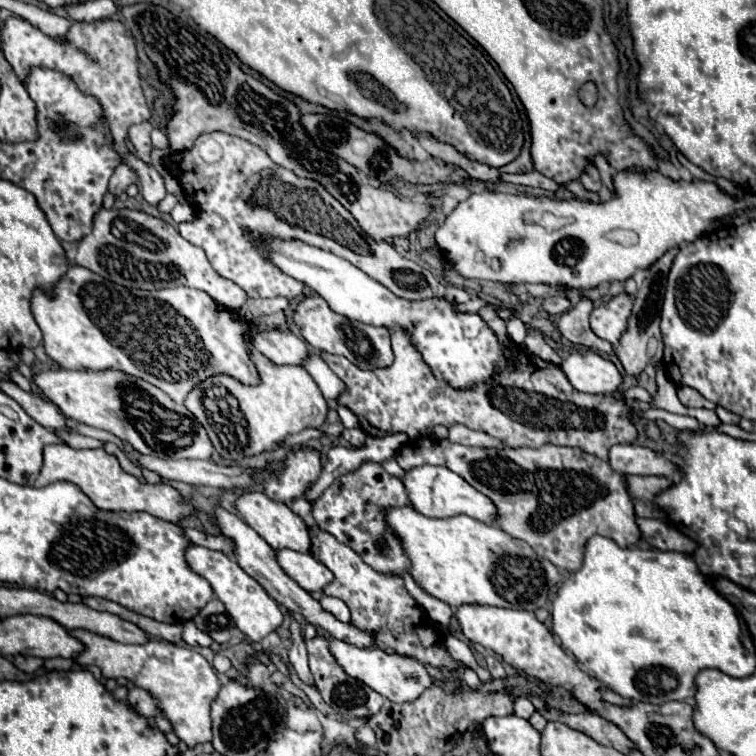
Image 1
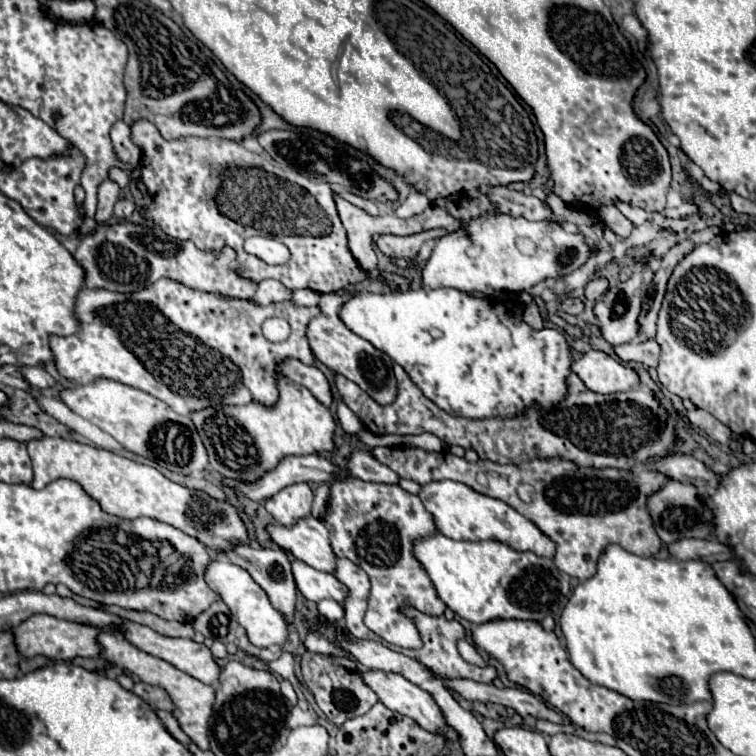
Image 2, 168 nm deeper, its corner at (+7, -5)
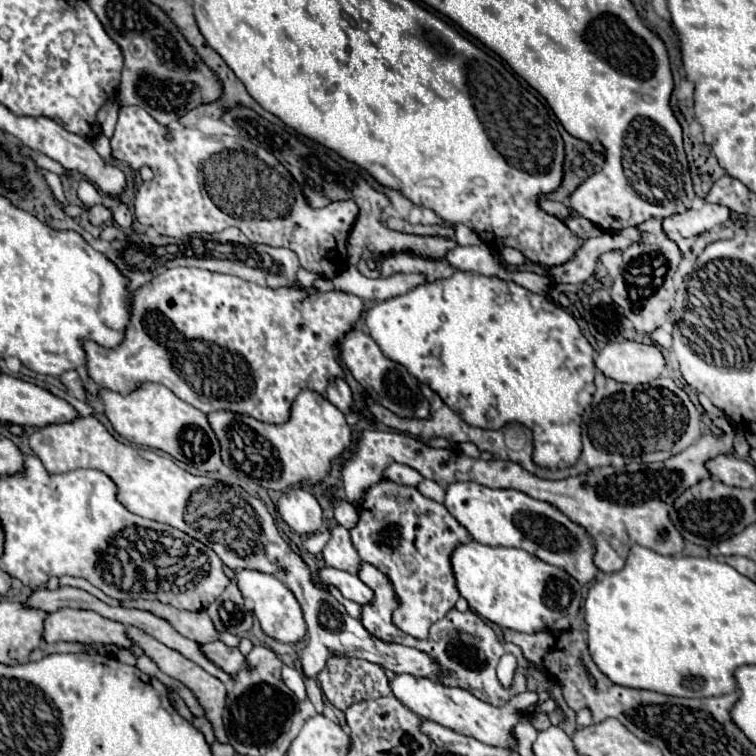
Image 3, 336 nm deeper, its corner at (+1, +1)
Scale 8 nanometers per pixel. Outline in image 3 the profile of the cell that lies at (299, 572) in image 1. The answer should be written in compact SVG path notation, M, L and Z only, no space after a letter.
M318 567L316 573L318 573L318 579L322 585L338 587L338 591L350 601L366 605L372 599L372 591L356 575L352 575L348 571L340 571L340 569L332 569L332 567Z

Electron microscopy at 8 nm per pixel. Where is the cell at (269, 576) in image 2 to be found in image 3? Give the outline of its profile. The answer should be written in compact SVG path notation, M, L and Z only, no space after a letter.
M324 529L324 531L320 531L320 533L302 536L302 541L304 548L308 553L312 553L312 555L320 555L322 547L324 547L326 541L328 541L328 531Z

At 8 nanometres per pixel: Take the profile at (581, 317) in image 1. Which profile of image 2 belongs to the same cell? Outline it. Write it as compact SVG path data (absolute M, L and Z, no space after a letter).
M652 339L615 346L613 351L622 362L636 361L636 363L646 365L648 369L654 369L658 365L658 357L660 357L660 345Z

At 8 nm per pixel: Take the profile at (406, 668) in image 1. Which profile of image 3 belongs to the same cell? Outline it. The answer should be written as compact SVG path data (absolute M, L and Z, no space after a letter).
M400 673L390 681L390 689L394 693L394 697L408 707L410 711L414 711L416 715L420 715L422 719L430 719L442 727L448 727L460 735L466 737L474 737L480 743L486 745L498 745L498 747L514 747L514 737L512 737L512 729L514 725L520 721L520 713L538 703L538 695L532 693L522 693L510 699L510 703L502 705L502 707L494 707L488 705L486 701L480 701L478 697L474 697L470 691L460 689L460 687L446 687L442 683L424 679L424 677L412 677L408 673Z

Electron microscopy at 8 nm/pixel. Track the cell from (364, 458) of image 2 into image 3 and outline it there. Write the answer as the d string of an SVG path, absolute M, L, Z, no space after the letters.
M392 463L386 467L384 471L384 477L394 481L394 483L400 483L400 485L410 485L410 487L416 487L420 481L422 481L422 475L408 467L408 465L398 465L398 463Z

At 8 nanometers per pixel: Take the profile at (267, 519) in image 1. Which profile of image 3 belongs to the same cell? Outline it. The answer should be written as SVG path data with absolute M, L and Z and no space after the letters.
M342 525L330 529L330 539L322 549L322 557L328 567L344 569L348 573L356 573L360 567L360 557L350 543L350 533Z

